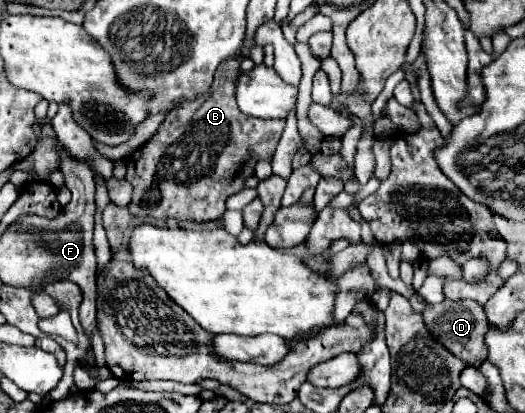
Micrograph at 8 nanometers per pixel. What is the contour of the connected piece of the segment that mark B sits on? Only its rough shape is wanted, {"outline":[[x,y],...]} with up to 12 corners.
{"outline":[[238,60],[126,158],[128,210],[216,220],[284,120],[246,116]]}

